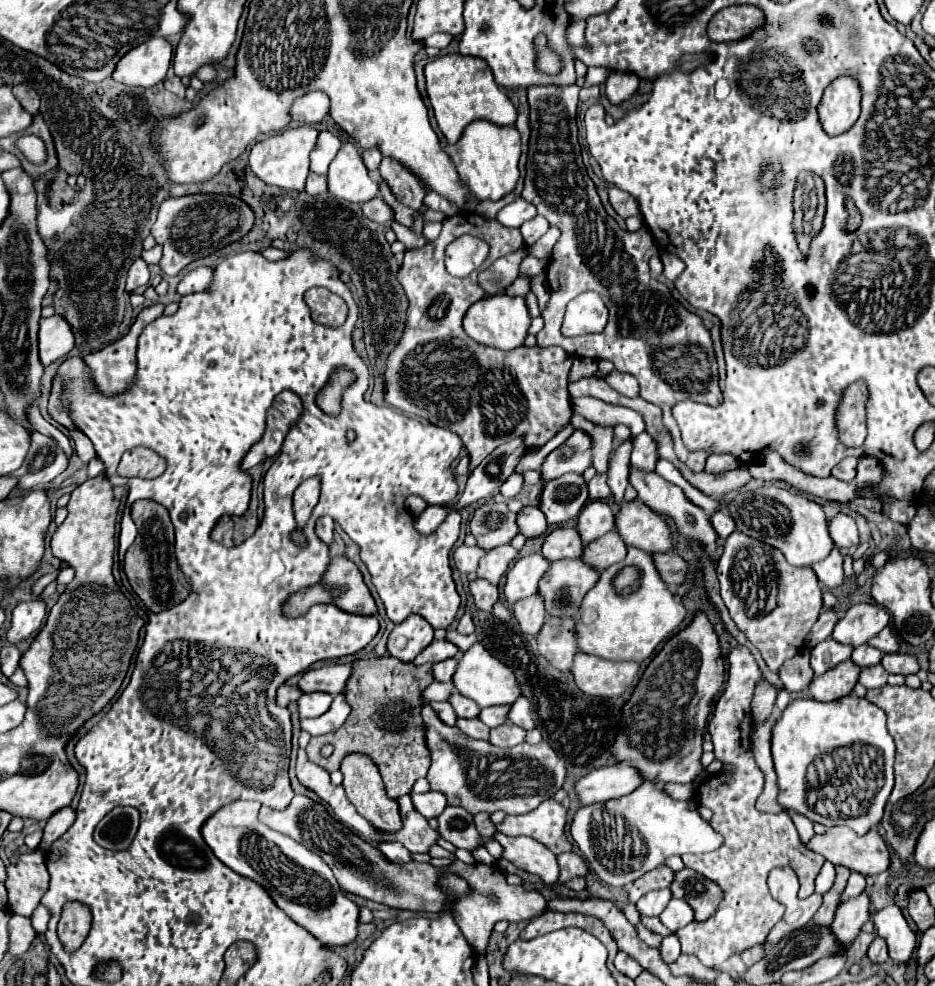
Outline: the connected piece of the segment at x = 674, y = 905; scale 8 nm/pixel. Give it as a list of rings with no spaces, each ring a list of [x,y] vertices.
[[[672,898],[670,904],[666,906],[666,910],[660,914],[660,920],[670,932],[676,932],[676,930],[684,928],[686,924],[694,922],[694,910],[690,908],[690,904],[686,900]]]

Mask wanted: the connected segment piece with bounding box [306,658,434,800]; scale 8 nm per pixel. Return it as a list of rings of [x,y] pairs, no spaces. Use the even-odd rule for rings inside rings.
[[[372,658],[356,660],[354,672],[346,684],[346,700],[352,706],[352,714],[342,728],[336,732],[314,736],[306,748],[308,758],[322,766],[328,772],[340,768],[344,756],[352,752],[366,754],[378,766],[386,792],[392,800],[398,800],[404,794],[412,792],[412,786],[418,778],[428,772],[430,752],[426,746],[426,730],[422,722],[422,692],[434,682],[432,664],[414,666],[396,658]],[[418,732],[418,740],[416,740]],[[324,744],[334,744],[334,754],[324,758],[320,754]]]

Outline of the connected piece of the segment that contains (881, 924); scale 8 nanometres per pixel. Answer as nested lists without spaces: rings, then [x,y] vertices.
[[[890,904],[882,910],[872,910],[872,922],[876,926],[876,934],[886,940],[890,958],[906,964],[912,950],[916,948],[916,936],[910,930],[900,908],[896,904]]]

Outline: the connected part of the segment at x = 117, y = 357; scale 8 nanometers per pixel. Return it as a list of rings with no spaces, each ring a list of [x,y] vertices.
[[[130,328],[130,332],[120,340],[105,348],[82,356],[90,370],[94,386],[106,394],[126,392],[132,384],[137,371],[136,342],[142,330]]]

